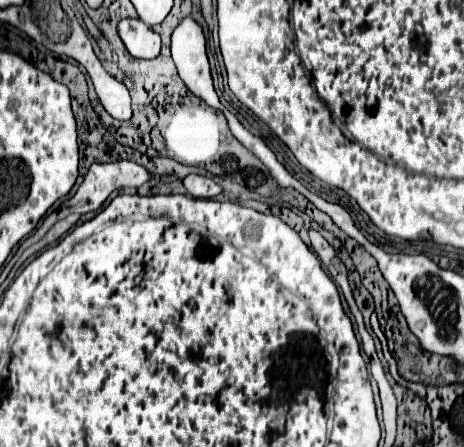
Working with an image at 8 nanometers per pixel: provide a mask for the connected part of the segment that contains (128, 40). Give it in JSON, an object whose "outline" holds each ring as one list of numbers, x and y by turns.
{"outline":[[123,18,117,24,117,32,125,48,129,50,129,54,135,58,149,60,149,58,155,58,161,50,159,34,137,18]]}

